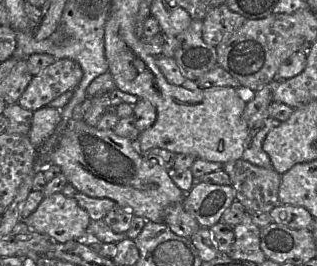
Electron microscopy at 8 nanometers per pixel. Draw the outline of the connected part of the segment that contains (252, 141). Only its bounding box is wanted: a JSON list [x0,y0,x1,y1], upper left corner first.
[243,117,280,168]

